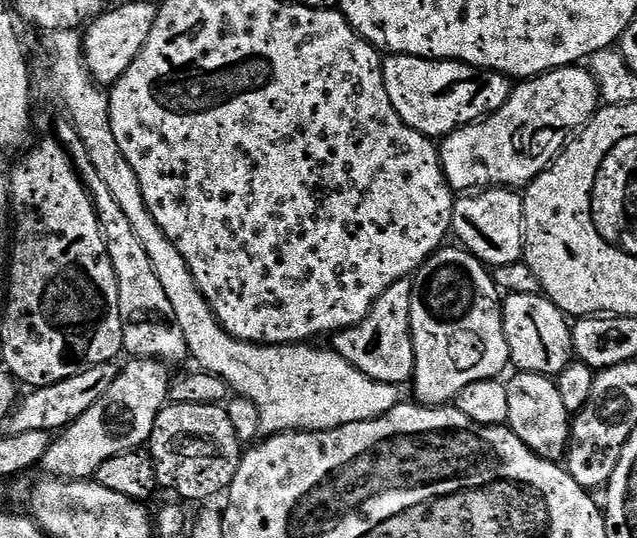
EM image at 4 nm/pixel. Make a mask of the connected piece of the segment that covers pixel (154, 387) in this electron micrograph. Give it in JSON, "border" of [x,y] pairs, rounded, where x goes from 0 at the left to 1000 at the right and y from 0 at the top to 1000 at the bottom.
{"border":[[[209,664],[201,671],[204,675],[198,682],[188,684],[181,716],[168,723],[165,742],[149,745],[149,753],[143,753],[143,760],[137,760],[130,775],[124,775],[78,822],[74,842],[64,851],[61,862],[63,874],[72,875],[72,885],[104,894],[144,892],[152,881],[155,864],[162,864],[162,857],[174,857],[174,849],[187,849],[201,838],[226,833],[239,818],[243,783],[254,760],[265,749],[268,703],[265,704],[265,690],[259,684],[264,680],[250,667]]]}

